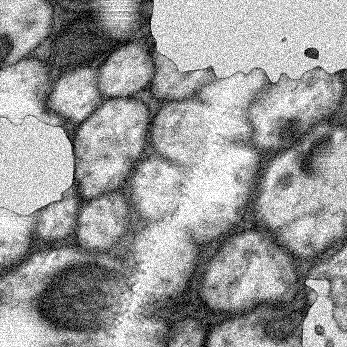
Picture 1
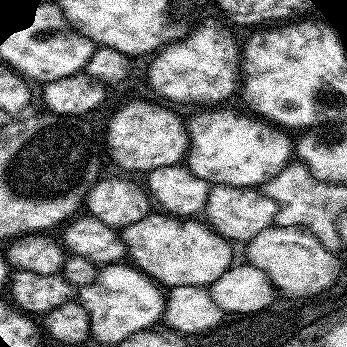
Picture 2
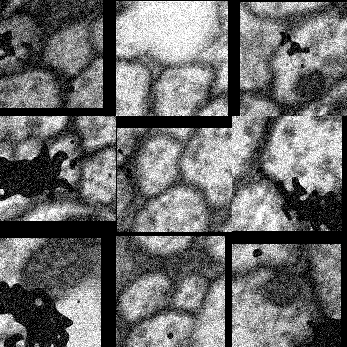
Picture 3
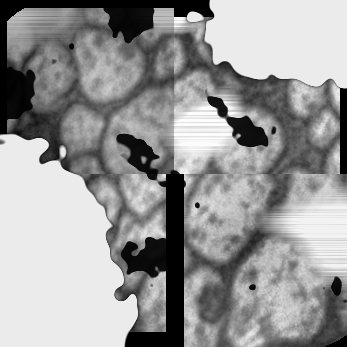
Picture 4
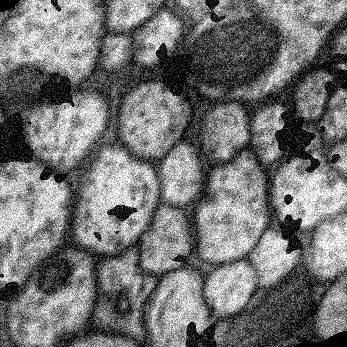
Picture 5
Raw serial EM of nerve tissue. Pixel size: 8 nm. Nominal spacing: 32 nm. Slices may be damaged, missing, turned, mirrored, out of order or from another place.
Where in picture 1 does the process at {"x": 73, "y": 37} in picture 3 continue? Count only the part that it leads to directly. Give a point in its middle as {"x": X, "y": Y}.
{"x": 75, "y": 96}

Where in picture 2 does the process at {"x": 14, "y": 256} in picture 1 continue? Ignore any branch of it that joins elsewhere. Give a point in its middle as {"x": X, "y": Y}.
{"x": 41, "y": 254}

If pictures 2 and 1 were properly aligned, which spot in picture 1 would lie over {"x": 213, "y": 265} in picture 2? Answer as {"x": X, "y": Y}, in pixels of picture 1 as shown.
{"x": 123, "y": 109}

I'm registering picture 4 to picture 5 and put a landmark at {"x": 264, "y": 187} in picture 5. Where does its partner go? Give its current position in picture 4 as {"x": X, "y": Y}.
{"x": 139, "y": 94}

